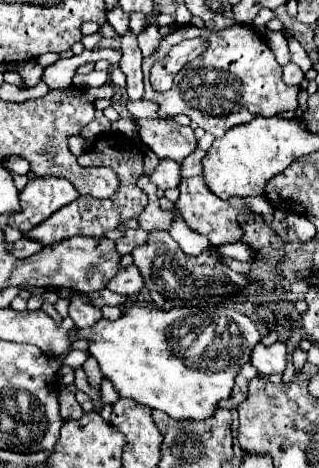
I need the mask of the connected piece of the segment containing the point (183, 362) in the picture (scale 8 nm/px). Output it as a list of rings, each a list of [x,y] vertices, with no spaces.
[[[220,305],[174,307],[170,311],[158,307],[132,307],[116,321],[100,319],[92,329],[72,329],[72,341],[78,337],[88,339],[88,355],[98,361],[102,375],[114,383],[120,397],[134,399],[150,409],[160,409],[174,421],[206,421],[214,417],[218,403],[230,397],[236,375],[250,363],[252,349],[260,341],[260,333],[250,317]]]

